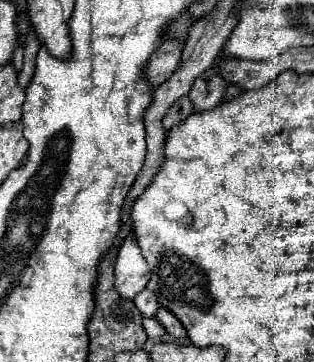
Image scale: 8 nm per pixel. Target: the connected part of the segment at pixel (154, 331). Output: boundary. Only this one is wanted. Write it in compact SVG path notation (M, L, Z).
M149 317L149 319L143 319L143 329L149 337L153 339L159 339L165 335L165 327L155 319L155 317Z

